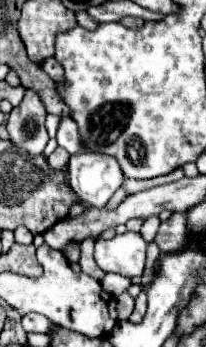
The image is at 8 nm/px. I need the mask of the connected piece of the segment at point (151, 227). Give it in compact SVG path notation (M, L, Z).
M156 217L144 219L144 225L142 225L142 229L140 229L140 235L142 235L148 243L150 243L150 241L154 241L156 231L158 231L158 225L160 225L160 219L156 219Z

